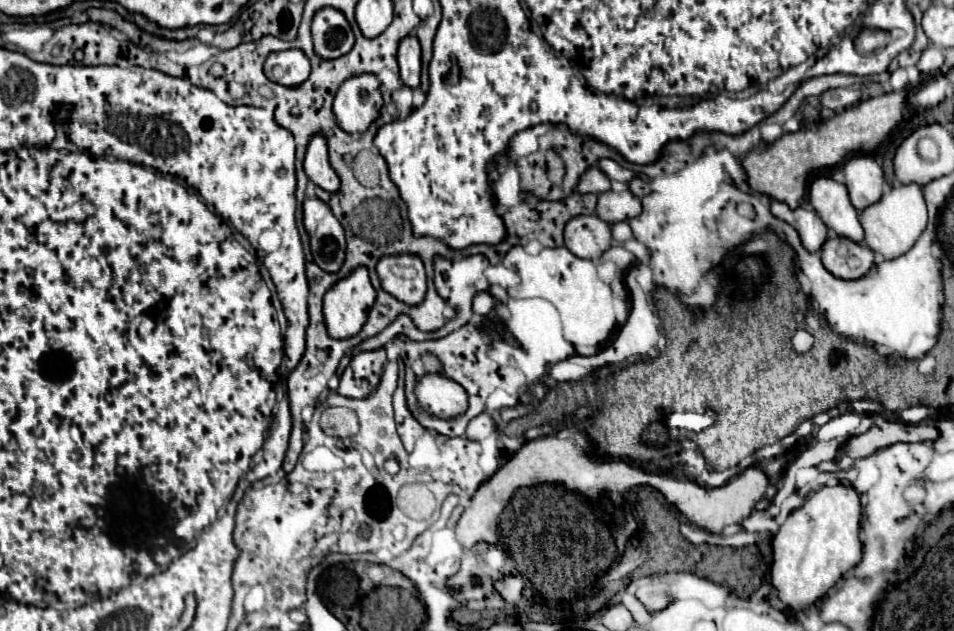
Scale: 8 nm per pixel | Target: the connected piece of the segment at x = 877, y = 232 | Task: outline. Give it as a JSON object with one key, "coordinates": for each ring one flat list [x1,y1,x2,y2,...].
{"coordinates":[[917,183,909,185,897,185,887,191,879,203,873,203,871,207,865,207,861,211,861,223,865,229,865,243,869,249,881,253,885,259,895,259,903,253,907,253,919,235,923,233,927,225,927,207,923,201,923,191]]}

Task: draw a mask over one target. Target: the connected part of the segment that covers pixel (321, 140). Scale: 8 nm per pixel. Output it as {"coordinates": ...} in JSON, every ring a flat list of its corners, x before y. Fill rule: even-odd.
{"coordinates":[[315,133,309,141,307,155,305,155,305,173,315,185,319,185,325,191,339,189,339,175,335,173,335,169,329,163,327,139,319,133]]}

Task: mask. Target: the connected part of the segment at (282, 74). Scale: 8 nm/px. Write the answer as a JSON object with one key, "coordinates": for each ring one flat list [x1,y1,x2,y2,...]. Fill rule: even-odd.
{"coordinates":[[301,49,271,53,265,61,265,75,285,87,295,87,309,77,311,65]]}

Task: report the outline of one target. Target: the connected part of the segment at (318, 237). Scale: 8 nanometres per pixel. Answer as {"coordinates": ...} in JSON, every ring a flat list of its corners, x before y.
{"coordinates":[[305,199,305,229,311,237,311,253,323,271,339,271,345,259,345,231,339,219,321,199]]}

